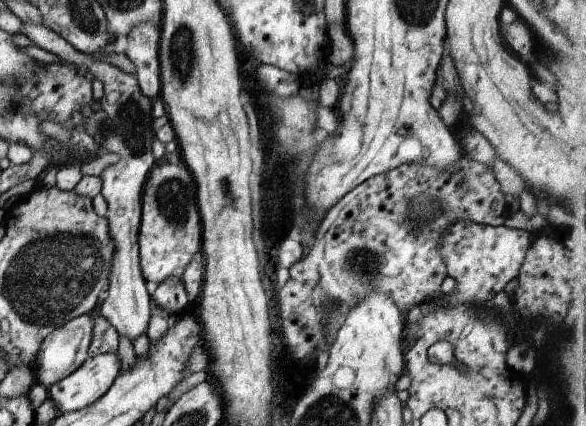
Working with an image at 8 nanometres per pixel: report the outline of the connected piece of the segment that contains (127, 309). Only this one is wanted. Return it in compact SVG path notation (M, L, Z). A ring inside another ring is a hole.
M23 23L22 33L35 45L43 48L61 61L70 62L78 67L84 67L94 75L94 79L100 80L104 86L104 95L100 100L102 109L107 113L101 128L104 139L99 146L102 152L115 152L121 159L118 163L109 165L100 174L102 178L103 198L107 201L106 219L115 245L112 263L109 273L109 296L101 305L102 315L116 328L119 336L128 337L132 343L148 329L148 322L152 315L151 295L147 291L144 279L138 245L140 233L140 216L142 211L142 196L145 181L149 171L157 160L151 153L151 143L156 139L156 133L151 123L152 115L151 99L142 92L136 76L121 71L117 66L96 59L93 55L86 55L72 47L70 42L60 37L54 30L45 25L36 23Z

